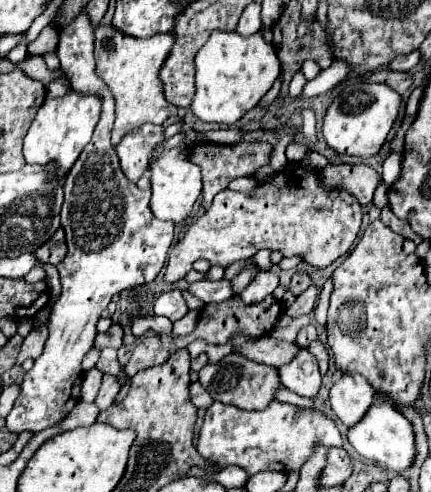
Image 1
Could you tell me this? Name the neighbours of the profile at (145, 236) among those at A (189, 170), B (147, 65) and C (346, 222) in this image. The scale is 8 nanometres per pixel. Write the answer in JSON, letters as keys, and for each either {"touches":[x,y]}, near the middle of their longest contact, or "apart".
{"A":{"touches":[154,214]},"B":{"touches":[106,87]},"C":{"touches":[167,254]}}

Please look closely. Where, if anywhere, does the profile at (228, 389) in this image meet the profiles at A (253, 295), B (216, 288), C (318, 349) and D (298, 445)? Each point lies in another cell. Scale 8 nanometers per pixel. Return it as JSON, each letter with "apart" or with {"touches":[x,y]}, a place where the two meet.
{"A":"apart","B":"apart","C":"apart","D":{"touches":[244,409]}}

